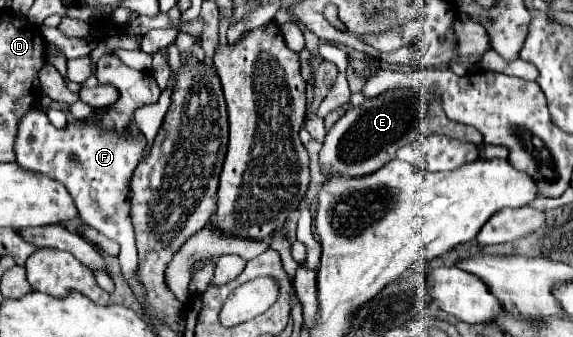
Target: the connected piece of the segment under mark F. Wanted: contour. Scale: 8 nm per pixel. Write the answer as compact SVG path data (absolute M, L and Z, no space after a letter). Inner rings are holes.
M30 110L22 124L18 126L18 140L16 140L16 162L30 170L44 176L50 176L62 182L68 192L72 194L76 208L82 220L96 228L110 240L120 244L120 264L122 274L136 292L138 300L142 300L142 286L136 280L136 244L134 244L134 228L130 222L130 176L146 148L146 140L122 140L118 138L116 130L102 130L98 124L88 122L88 118L76 120L64 128L57 129L48 122L44 110Z

